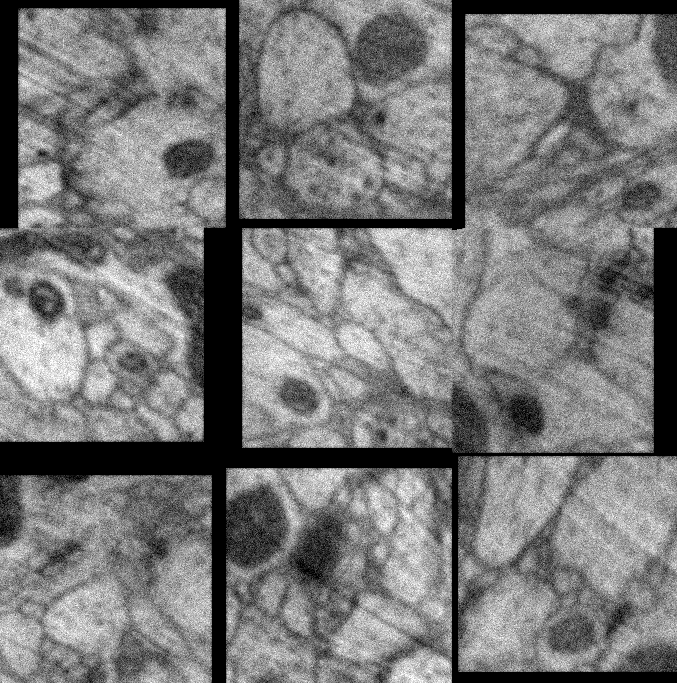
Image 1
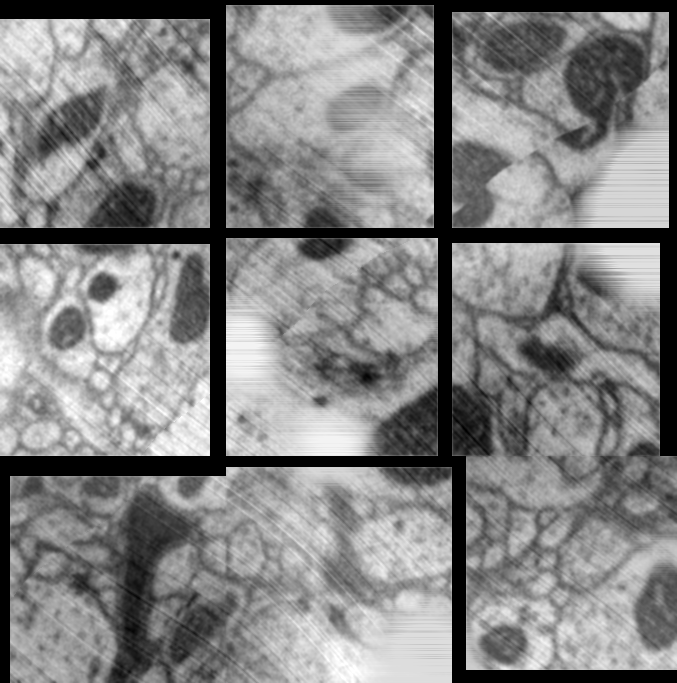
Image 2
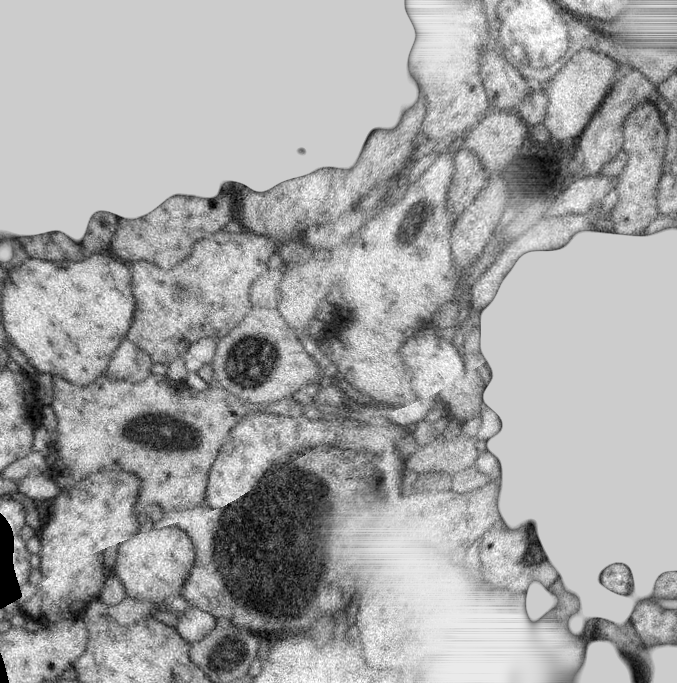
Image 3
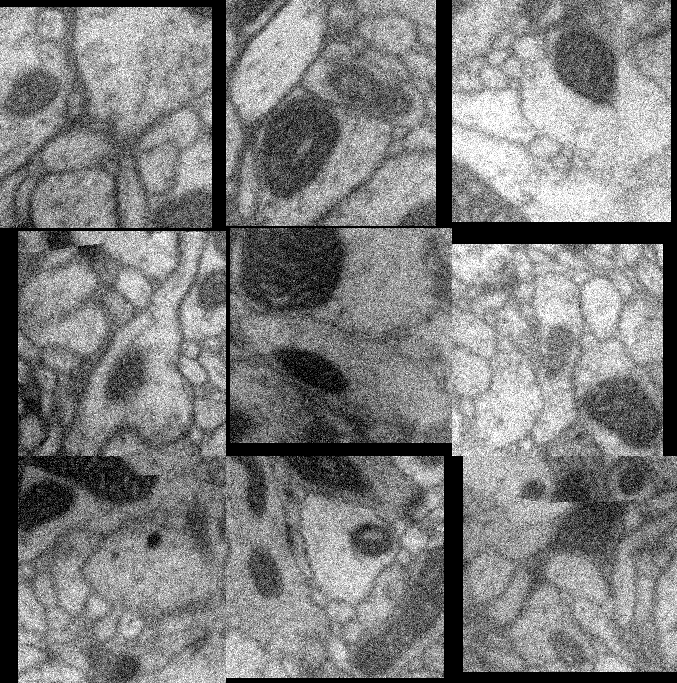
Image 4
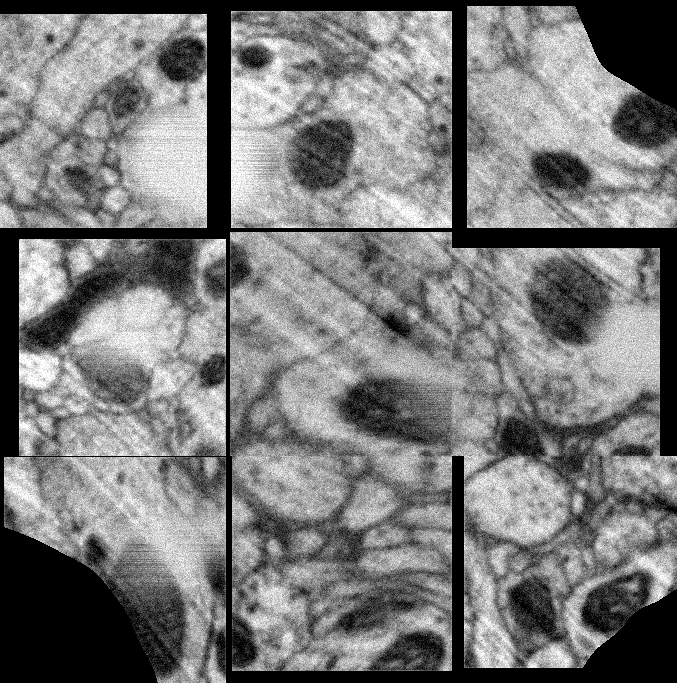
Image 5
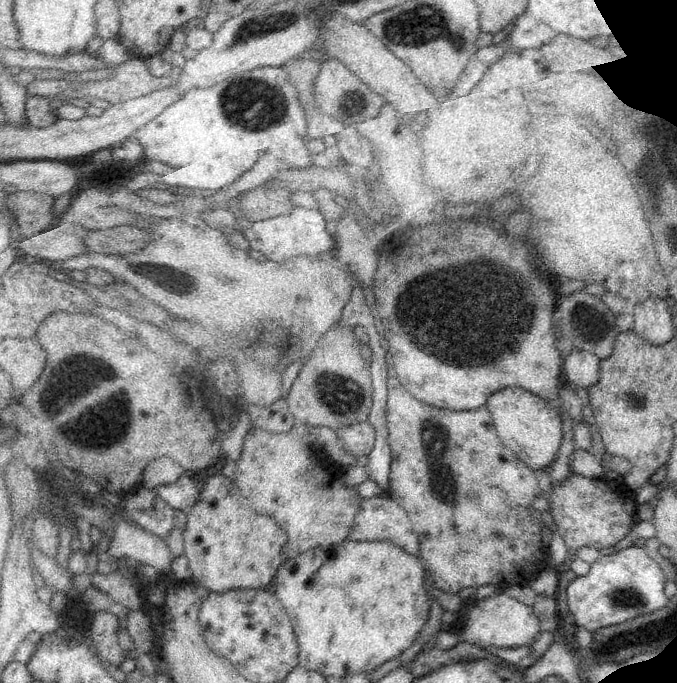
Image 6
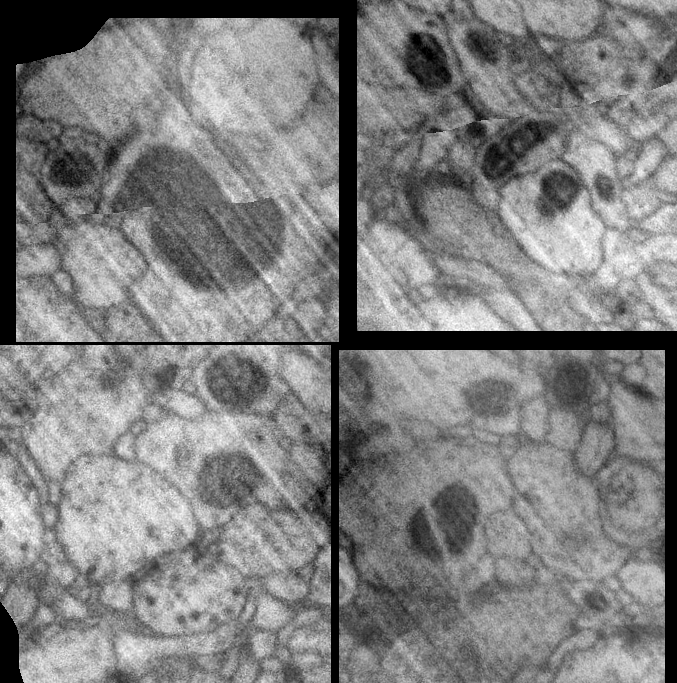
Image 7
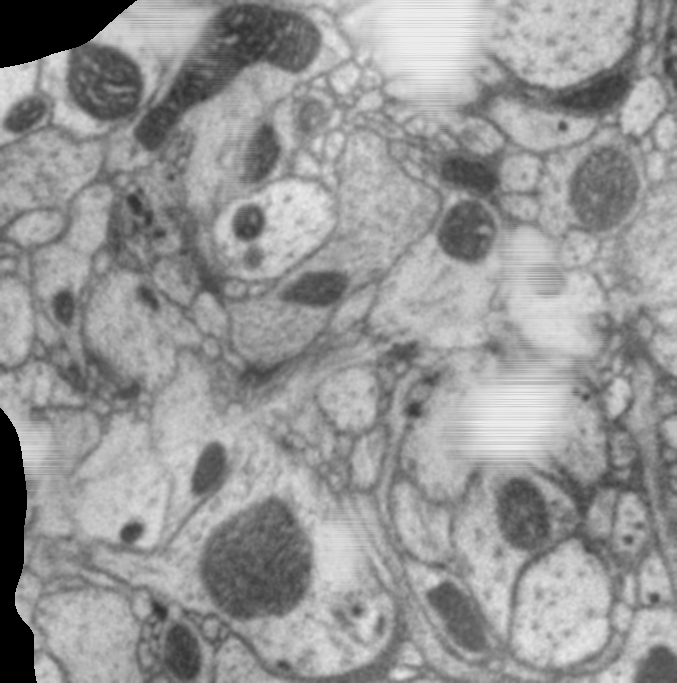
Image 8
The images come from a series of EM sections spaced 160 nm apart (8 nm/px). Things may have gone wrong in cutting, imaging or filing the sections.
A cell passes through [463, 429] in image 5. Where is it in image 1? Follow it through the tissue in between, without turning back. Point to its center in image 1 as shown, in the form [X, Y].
[659, 189]

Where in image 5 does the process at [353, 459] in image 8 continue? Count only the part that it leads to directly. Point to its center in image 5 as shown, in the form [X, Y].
[472, 344]

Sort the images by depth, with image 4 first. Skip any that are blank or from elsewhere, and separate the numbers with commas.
4, 2, 5, 8, 1, 7, 3, 6

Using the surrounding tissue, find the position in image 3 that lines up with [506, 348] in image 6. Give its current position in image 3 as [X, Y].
[229, 562]

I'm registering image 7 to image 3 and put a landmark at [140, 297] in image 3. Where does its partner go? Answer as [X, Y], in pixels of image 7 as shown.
[188, 498]

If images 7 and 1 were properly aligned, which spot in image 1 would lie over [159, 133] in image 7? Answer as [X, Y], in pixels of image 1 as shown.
[671, 628]

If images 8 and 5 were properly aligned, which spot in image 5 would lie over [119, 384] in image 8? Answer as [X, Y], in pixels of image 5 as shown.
[505, 19]

